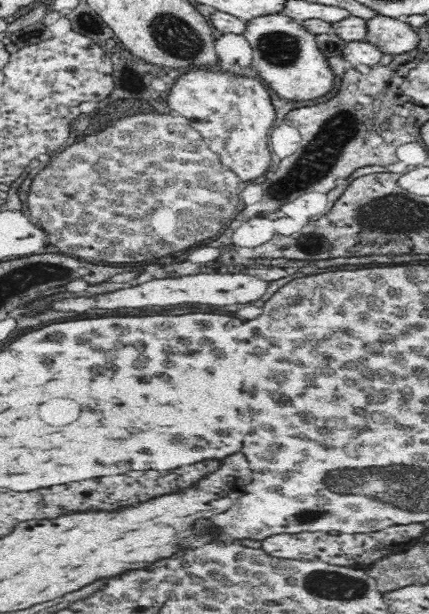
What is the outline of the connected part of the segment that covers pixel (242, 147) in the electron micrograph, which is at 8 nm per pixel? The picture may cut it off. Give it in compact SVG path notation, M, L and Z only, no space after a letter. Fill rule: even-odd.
M192 68L174 82L166 98L171 110L184 116L200 132L222 166L228 167L242 181L266 174L273 155L268 130L272 128L276 112L270 92L262 82L250 76Z

